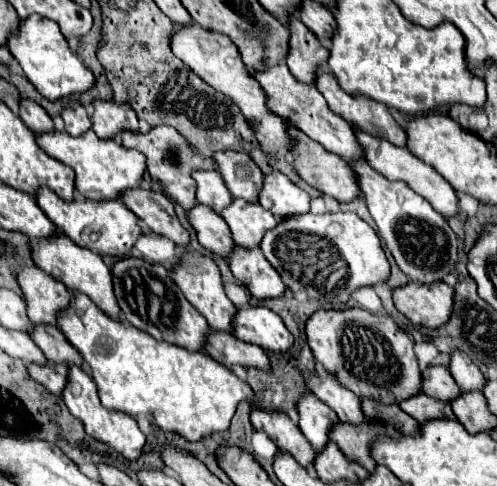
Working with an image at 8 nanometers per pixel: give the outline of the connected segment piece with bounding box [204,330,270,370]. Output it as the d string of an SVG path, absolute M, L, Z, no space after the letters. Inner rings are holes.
M212 330L208 334L208 344L204 346L204 350L206 350L206 354L210 354L220 364L226 364L228 368L232 364L256 366L256 368L262 368L262 370L270 368L268 356L260 346L242 342L236 336L232 336L230 332Z

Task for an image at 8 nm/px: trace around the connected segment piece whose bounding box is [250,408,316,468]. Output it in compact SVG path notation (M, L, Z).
M252 408L250 410L250 422L256 430L266 432L270 436L270 440L276 446L280 446L280 450L290 452L292 456L296 456L296 460L302 466L312 468L312 460L314 460L316 452L308 444L308 440L300 432L300 428L284 412Z

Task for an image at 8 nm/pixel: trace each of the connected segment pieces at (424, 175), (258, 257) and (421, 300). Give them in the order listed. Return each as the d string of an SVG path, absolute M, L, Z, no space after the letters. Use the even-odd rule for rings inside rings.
M352 126L352 130L354 130L354 136L358 138L360 148L364 150L366 162L372 164L372 168L376 168L376 172L380 172L382 176L386 176L392 182L396 182L396 180L406 182L408 188L412 188L416 194L426 198L432 204L432 208L436 208L436 212L440 212L444 216L454 216L458 212L458 198L456 198L454 188L430 164L424 164L408 148L402 148L402 146L396 146L396 144L392 144L388 140L376 138L372 134L366 134L366 132L362 132L356 126Z
M236 244L232 248L232 254L228 254L228 266L234 278L238 278L258 300L276 298L284 292L280 274L276 274L272 264L264 260L264 254L258 246L248 250Z
M404 284L394 290L394 306L414 324L438 328L452 312L454 288L440 284Z

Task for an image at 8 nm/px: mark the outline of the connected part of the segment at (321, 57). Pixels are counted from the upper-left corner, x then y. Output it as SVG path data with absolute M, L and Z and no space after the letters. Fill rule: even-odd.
M296 14L288 18L288 30L290 40L286 64L296 76L296 80L304 84L314 84L314 72L318 66L326 66L330 52L326 46L322 46L316 34L302 24L302 20Z

